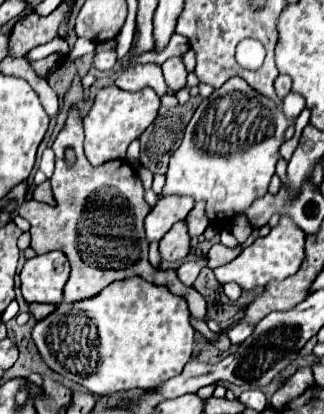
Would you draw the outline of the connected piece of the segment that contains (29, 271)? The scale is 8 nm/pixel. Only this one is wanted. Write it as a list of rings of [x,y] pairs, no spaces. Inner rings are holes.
[[[51,251],[29,259],[21,271],[21,295],[27,303],[59,303],[69,279],[69,261],[63,253]]]

